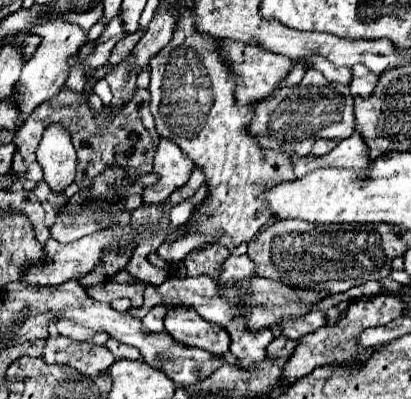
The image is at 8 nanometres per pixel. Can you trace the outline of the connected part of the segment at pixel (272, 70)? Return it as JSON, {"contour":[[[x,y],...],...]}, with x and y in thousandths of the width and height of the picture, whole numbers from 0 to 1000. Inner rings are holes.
{"contour":[[[535,103],[535,118],[545,123],[545,138],[555,148],[555,158],[569,173],[574,188],[574,253],[584,263],[594,258],[618,258],[633,253],[642,243],[652,243],[667,218],[701,188],[706,178],[706,148],[691,138],[672,138],[672,133],[652,133],[642,123],[628,123],[623,113],[608,108],[584,108],[584,103]]]}

